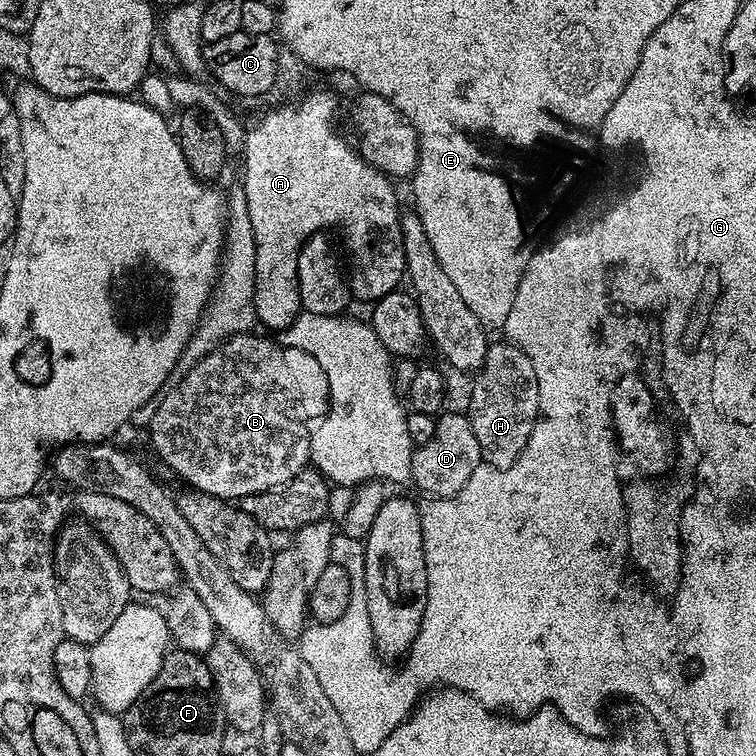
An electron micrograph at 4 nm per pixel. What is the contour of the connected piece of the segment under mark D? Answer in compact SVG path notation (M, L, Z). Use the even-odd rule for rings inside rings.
M445 411L436 421L434 436L425 445L417 447L412 454L411 483L417 484L429 497L443 498L456 496L466 482L470 482L470 474L481 463L478 438L474 438L474 426L470 426L467 415L463 411Z

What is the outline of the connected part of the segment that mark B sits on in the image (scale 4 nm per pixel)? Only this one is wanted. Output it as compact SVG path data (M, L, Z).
M256 335L231 336L215 352L211 352L206 358L202 358L202 362L198 362L194 366L194 370L190 370L190 374L183 376L176 386L167 389L159 397L159 404L150 427L153 442L158 447L164 448L165 462L186 483L192 484L188 486L191 486L197 492L204 493L205 496L217 496L229 502L239 502L243 496L265 492L271 488L280 488L286 482L294 479L302 469L309 467L313 433L310 425L319 421L325 415L326 401L328 400L328 379L322 370L322 366L318 366L318 358L314 358L297 348L285 348L279 342L271 344L270 341L263 340L262 337Z

